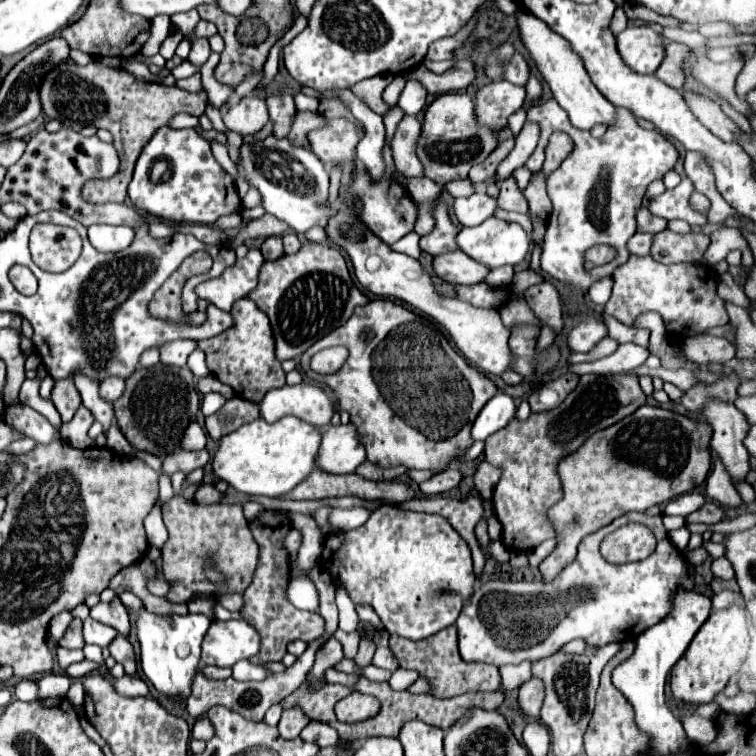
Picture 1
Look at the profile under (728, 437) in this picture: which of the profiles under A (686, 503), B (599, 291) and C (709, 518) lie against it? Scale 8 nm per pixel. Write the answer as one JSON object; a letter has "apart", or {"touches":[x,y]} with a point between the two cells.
{"A":"apart","B":"apart","C":"apart"}

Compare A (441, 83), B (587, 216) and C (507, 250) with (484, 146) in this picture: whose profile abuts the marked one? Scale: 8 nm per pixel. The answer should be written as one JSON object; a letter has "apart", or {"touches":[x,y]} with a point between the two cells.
{"A":{"touches":[447,92]},"B":"apart","C":"apart"}

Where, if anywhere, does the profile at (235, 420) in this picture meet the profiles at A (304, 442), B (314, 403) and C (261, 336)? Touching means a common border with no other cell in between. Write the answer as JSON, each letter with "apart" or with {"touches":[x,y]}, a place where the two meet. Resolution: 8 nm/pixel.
{"A":{"touches":[238,428]},"B":{"touches":[259,410]},"C":{"touches":[245,399]}}

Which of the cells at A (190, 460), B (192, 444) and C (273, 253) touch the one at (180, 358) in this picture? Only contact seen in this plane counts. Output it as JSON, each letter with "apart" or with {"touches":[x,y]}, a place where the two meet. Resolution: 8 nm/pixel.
{"A":"apart","B":"apart","C":"apart"}

